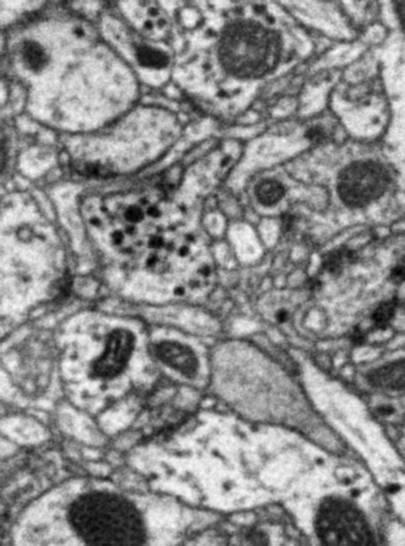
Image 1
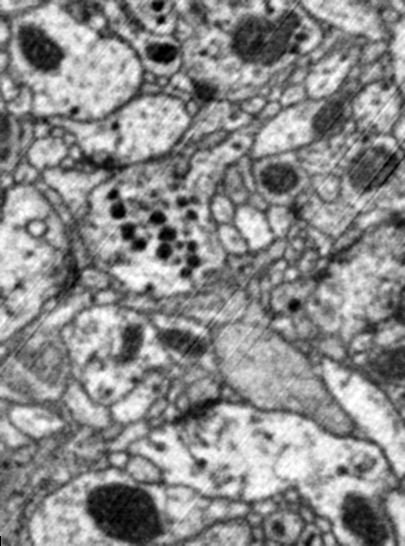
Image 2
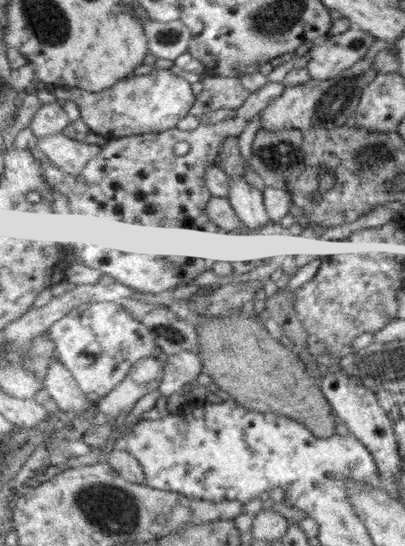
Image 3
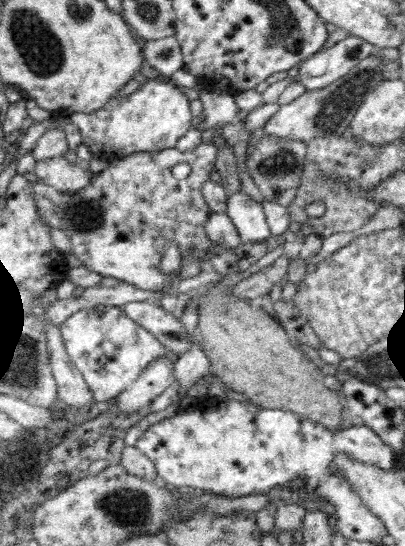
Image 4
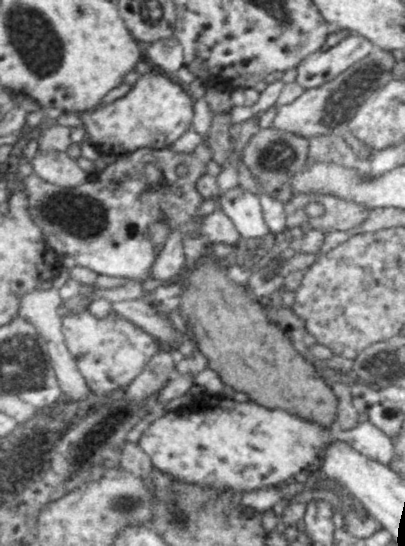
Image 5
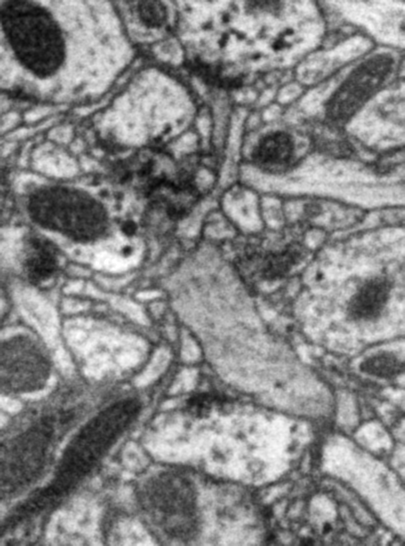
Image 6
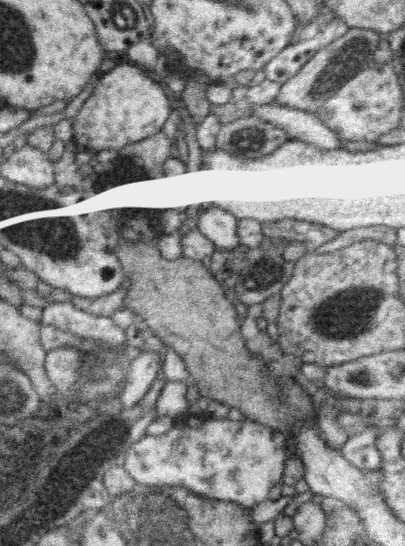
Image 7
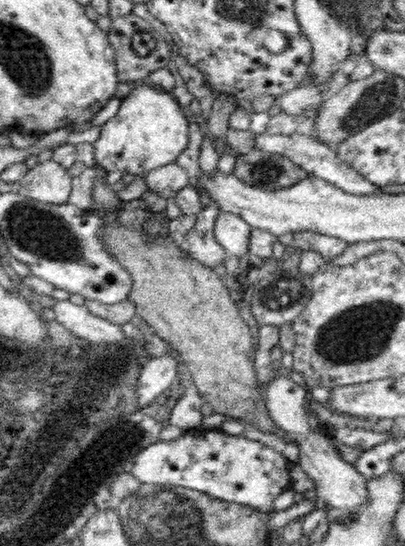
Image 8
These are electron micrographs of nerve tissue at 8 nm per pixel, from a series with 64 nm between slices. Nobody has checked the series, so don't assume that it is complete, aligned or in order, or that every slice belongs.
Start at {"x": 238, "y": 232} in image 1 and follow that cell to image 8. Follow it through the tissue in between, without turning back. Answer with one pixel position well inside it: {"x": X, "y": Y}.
{"x": 232, "y": 232}

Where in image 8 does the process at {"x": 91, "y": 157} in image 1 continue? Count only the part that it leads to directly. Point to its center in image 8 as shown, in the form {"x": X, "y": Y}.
{"x": 149, "y": 132}

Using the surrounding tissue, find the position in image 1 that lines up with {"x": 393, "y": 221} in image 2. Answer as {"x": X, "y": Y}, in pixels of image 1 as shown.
{"x": 382, "y": 234}

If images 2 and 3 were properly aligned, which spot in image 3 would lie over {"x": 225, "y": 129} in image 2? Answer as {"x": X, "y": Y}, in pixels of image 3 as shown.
{"x": 227, "y": 108}

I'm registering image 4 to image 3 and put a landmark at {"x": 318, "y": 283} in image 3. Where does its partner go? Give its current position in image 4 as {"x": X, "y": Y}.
{"x": 323, "y": 282}

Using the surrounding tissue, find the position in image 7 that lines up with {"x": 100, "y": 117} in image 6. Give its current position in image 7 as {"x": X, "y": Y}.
{"x": 75, "y": 124}

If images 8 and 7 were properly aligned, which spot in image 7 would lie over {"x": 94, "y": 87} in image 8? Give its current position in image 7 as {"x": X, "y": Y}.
{"x": 73, "y": 58}

